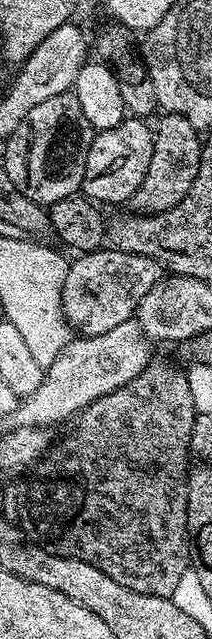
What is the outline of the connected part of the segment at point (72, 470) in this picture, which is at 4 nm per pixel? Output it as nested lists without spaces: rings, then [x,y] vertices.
[[[151,361],[145,369],[143,369],[138,376],[132,381],[128,381],[128,385],[124,385],[120,389],[116,389],[112,393],[108,393],[104,397],[100,397],[94,403],[90,403],[78,412],[76,418],[73,420],[74,428],[63,437],[62,440],[55,442],[53,446],[42,456],[37,463],[32,467],[29,472],[30,480],[26,483],[26,496],[22,499],[22,508],[18,511],[16,516],[17,522],[20,524],[23,531],[26,533],[27,539],[31,539],[33,543],[38,543],[48,553],[56,553],[60,557],[72,557],[80,561],[88,561],[88,565],[96,565],[96,569],[100,569],[104,573],[108,573],[108,577],[112,577],[112,581],[116,581],[120,585],[124,585],[128,589],[132,589],[141,595],[155,595],[156,597],[164,597],[165,599],[171,598],[175,593],[174,590],[182,583],[182,578],[185,577],[186,571],[188,575],[188,568],[192,563],[192,556],[190,553],[190,538],[188,537],[188,489],[186,488],[186,472],[192,466],[192,452],[190,449],[190,438],[192,437],[192,429],[194,428],[194,398],[192,397],[192,385],[188,385],[188,374],[185,370],[181,371],[178,367],[173,367],[170,363],[158,363],[158,361]]]

